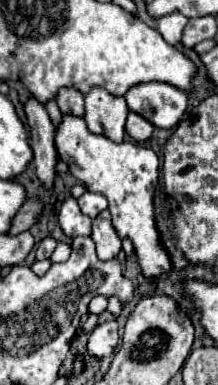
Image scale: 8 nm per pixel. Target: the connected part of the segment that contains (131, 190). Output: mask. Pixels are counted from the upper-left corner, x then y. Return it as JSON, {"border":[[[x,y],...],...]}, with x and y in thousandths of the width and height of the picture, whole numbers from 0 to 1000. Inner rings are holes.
{"border":[[[289,299],[280,330],[252,340],[252,382],[326,434],[335,460],[381,470],[408,496],[472,501],[500,522],[500,553],[546,616],[610,626],[638,688],[674,719],[739,714],[784,699],[766,652],[729,631],[729,605],[702,569],[702,501],[729,465],[729,408],[702,387],[628,371],[518,371],[472,351],[399,335],[390,314],[344,299]]]}

